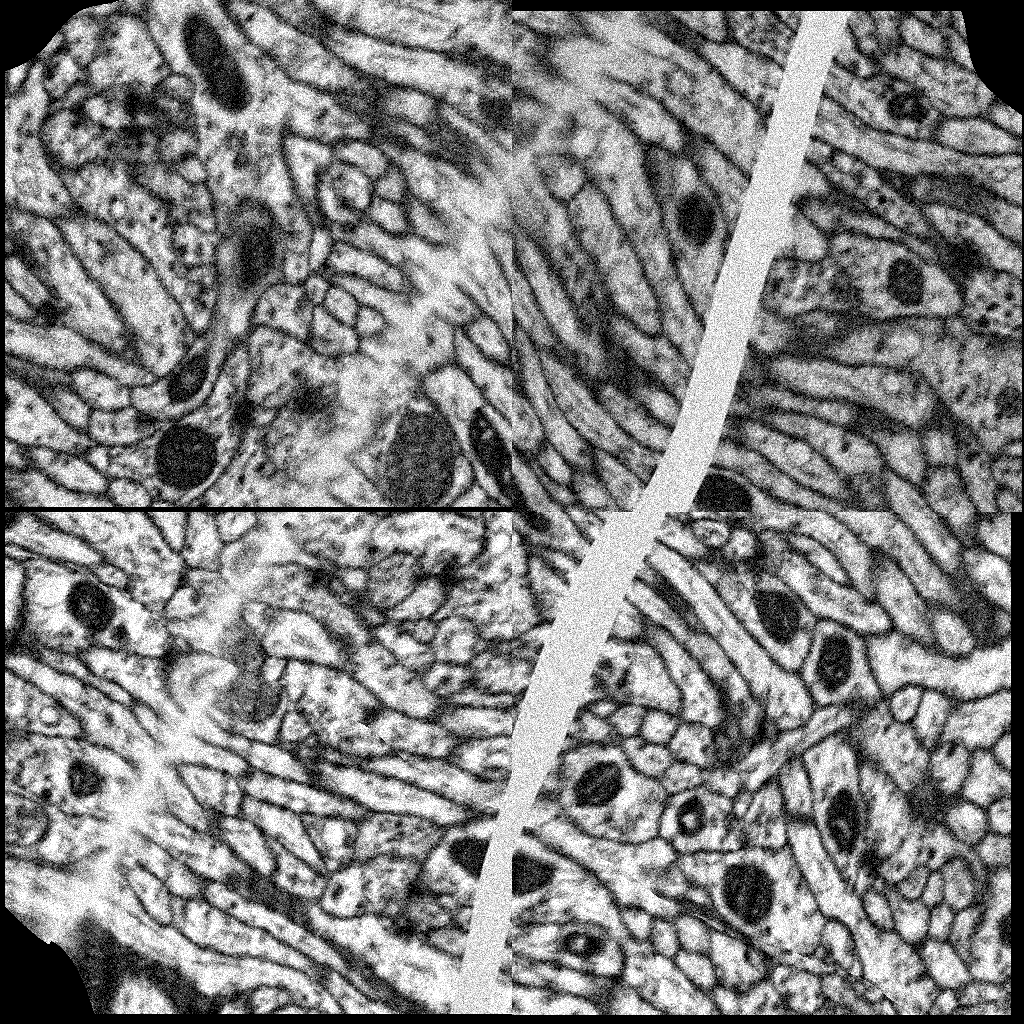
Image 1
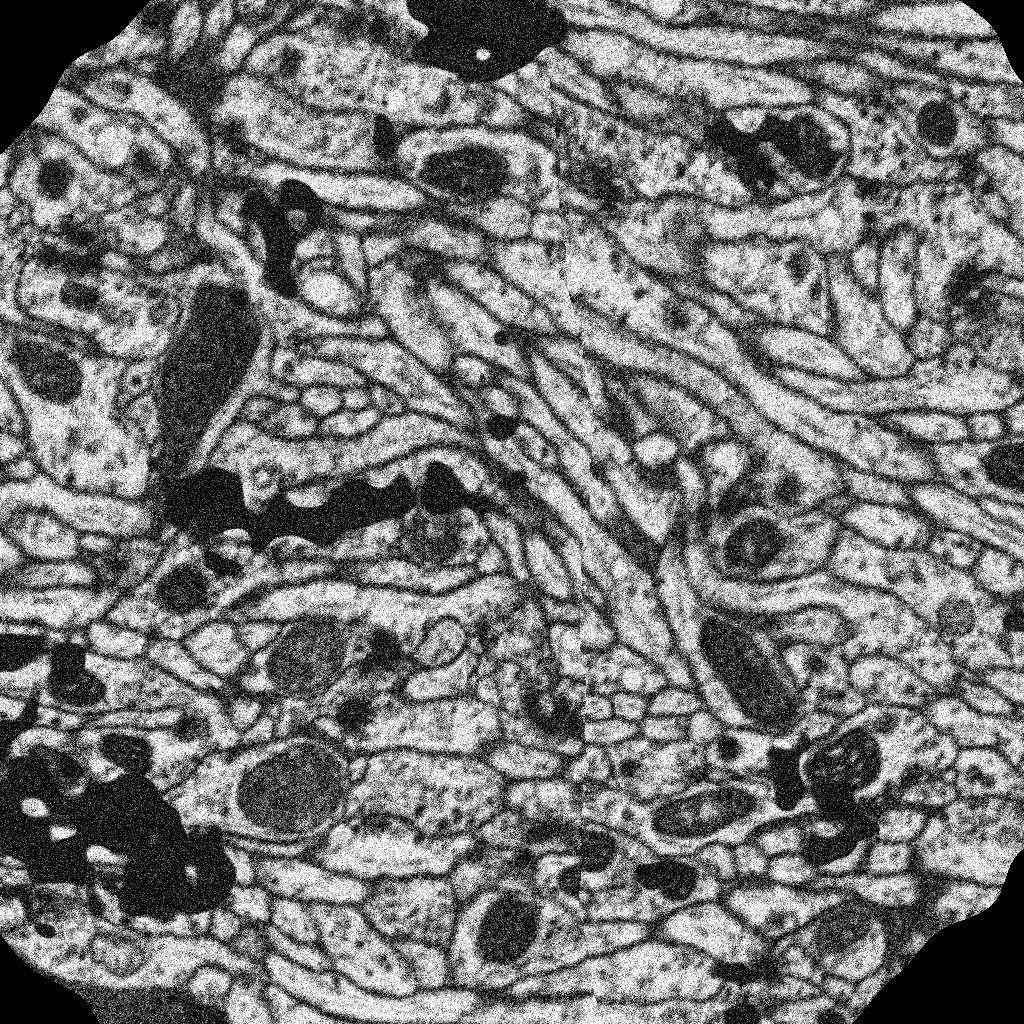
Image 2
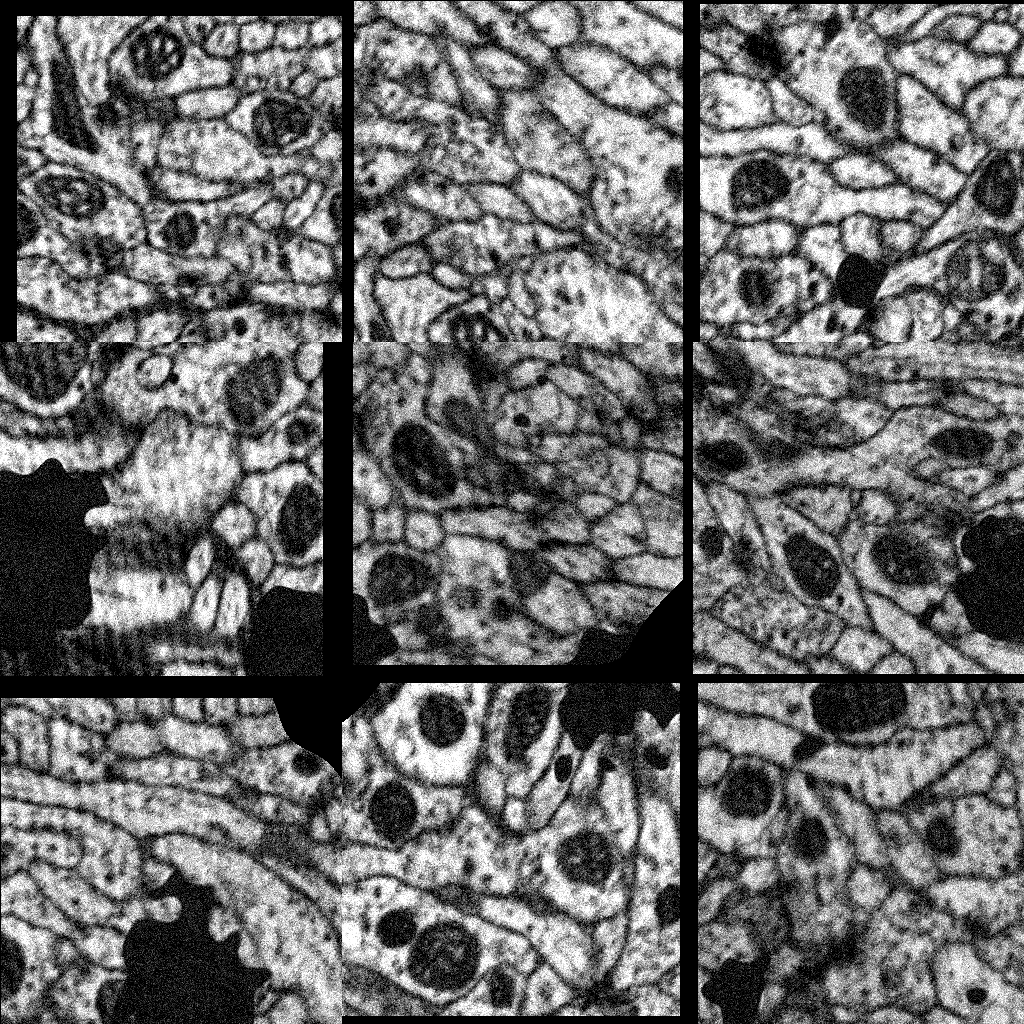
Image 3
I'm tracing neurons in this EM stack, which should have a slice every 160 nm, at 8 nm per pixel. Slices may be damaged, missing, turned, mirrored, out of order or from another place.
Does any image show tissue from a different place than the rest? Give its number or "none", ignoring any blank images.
none

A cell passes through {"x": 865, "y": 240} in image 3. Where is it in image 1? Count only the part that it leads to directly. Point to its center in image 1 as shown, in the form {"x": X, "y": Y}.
{"x": 202, "y": 549}

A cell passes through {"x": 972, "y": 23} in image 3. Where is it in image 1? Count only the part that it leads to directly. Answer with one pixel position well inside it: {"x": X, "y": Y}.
{"x": 329, "y": 336}

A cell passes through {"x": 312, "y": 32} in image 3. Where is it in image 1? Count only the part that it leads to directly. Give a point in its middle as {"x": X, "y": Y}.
{"x": 697, "y": 742}

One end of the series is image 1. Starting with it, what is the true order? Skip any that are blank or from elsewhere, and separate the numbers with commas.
1, 2, 3

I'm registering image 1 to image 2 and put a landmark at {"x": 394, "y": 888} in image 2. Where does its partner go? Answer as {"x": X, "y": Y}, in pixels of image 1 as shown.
{"x": 310, "y": 797}

